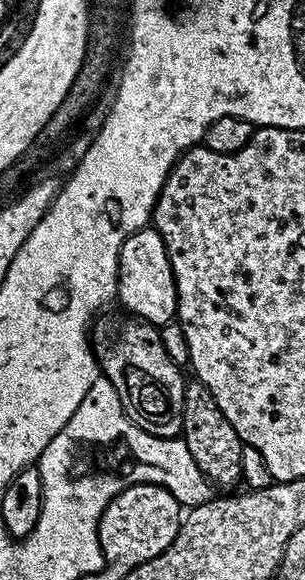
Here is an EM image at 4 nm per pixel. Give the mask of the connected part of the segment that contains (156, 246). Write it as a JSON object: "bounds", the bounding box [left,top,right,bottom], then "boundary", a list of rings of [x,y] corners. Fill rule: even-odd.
{"bounds":[118,227,179,327],"boundary":[[[154,227],[139,229],[123,240],[119,256],[118,304],[128,309],[140,321],[147,321],[156,327],[174,322],[179,307],[179,296],[175,286],[173,267],[159,230]]]}

